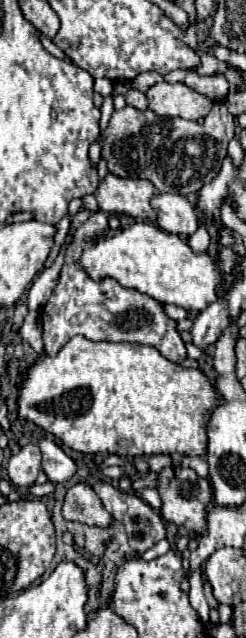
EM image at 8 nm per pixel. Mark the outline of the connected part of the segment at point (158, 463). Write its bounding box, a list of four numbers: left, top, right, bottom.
[149,454,173,472]

